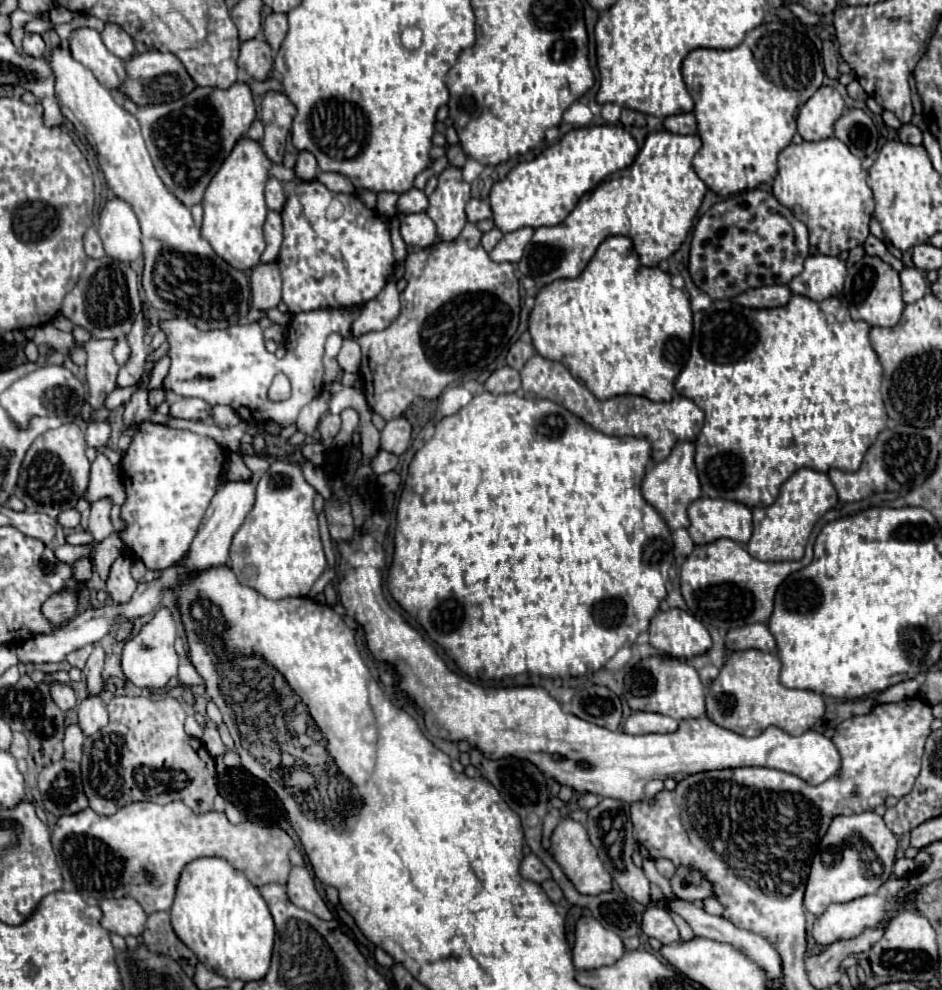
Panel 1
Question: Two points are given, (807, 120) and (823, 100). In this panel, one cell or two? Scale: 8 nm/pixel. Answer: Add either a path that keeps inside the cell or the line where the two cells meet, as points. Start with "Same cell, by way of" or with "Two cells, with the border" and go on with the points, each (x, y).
Same cell, by way of (817, 112)

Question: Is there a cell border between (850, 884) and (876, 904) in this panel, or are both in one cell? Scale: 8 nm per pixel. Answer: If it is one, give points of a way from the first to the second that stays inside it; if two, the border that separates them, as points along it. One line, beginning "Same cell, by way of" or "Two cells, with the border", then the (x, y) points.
Two cells, with the border (813, 917), (822, 915), (828, 908), (828, 905), (847, 903), (866, 895), (875, 894), (892, 877)

